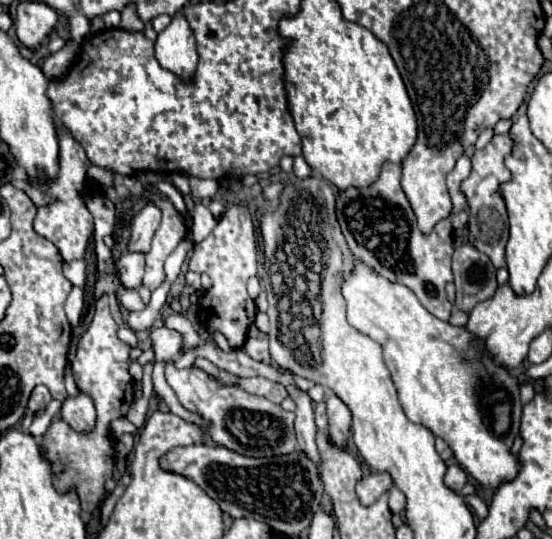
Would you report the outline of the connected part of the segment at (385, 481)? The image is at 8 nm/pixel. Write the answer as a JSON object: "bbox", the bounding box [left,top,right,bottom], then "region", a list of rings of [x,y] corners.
{"bbox":[356,473,392,507],"region":[[[370,473],[356,485],[356,495],[358,495],[358,501],[364,507],[368,507],[376,503],[376,499],[390,487],[392,487],[392,479],[388,473]]]}

